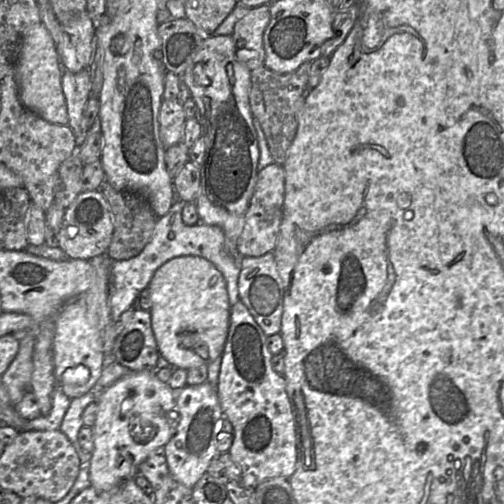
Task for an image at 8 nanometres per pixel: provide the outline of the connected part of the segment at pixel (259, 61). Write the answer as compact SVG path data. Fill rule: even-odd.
M268 6L251 9L236 22L231 35L236 45L236 57L250 71L264 66L263 35L270 22Z

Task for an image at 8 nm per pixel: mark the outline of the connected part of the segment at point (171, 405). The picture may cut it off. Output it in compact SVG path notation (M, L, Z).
M143 370L129 373L103 390L97 404L89 480L95 489L107 492L127 480L134 480L139 464L150 455L158 454L156 449L169 442L177 426L176 391L159 380L155 371Z

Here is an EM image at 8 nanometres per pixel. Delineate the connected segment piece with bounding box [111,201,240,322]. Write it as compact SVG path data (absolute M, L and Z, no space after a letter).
M176 201L164 216L157 218L149 242L138 255L128 260L112 262L114 284L114 294L111 298L112 322L118 320L120 315L130 307L136 308L136 298L148 287L155 271L167 261L179 256L199 256L212 262L225 279L230 306L240 301L238 293L240 258L233 258L226 251L225 236L220 227L202 222L185 225L181 215L185 204L186 202Z

